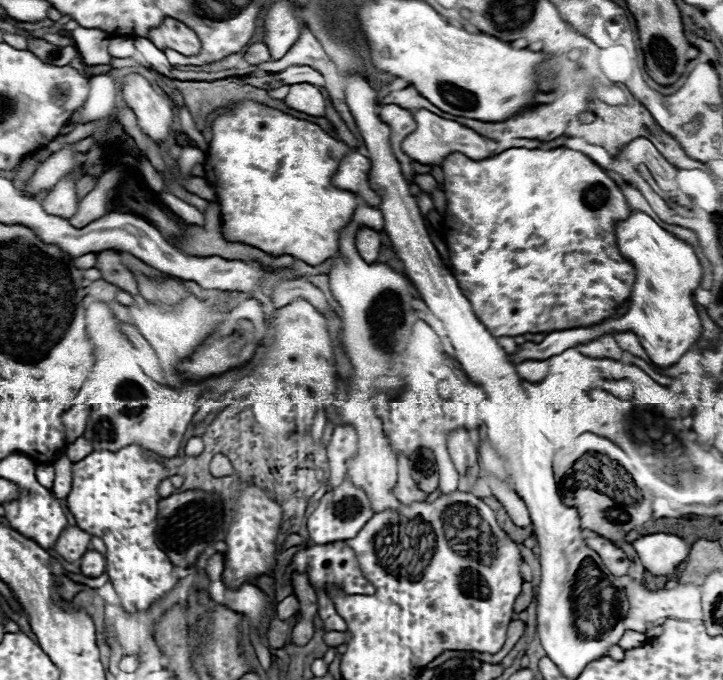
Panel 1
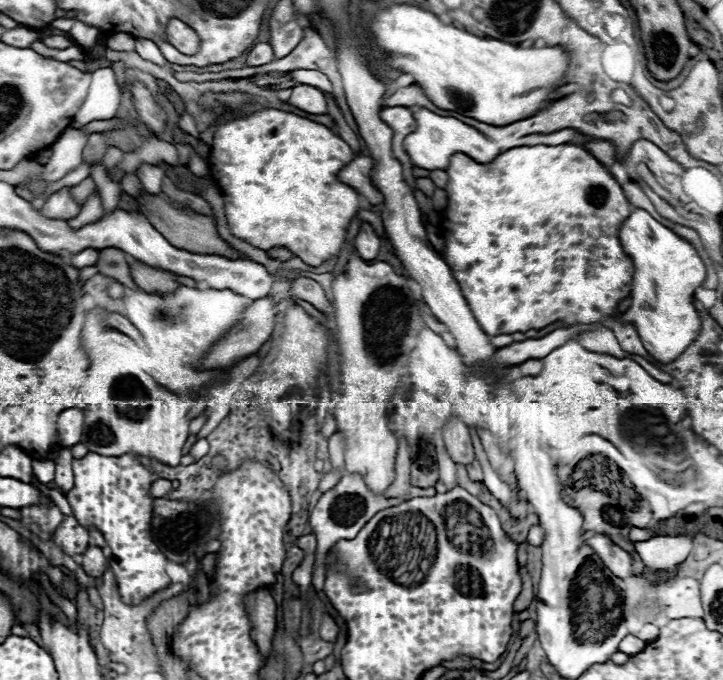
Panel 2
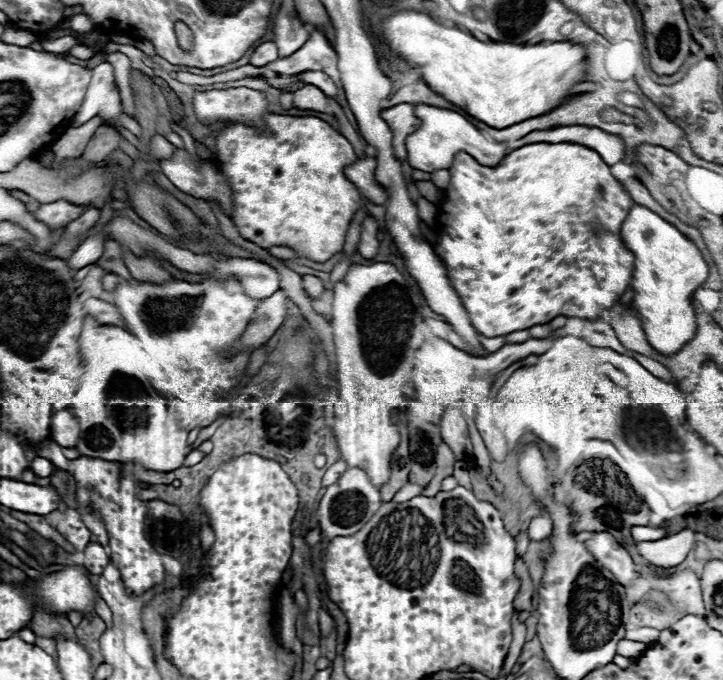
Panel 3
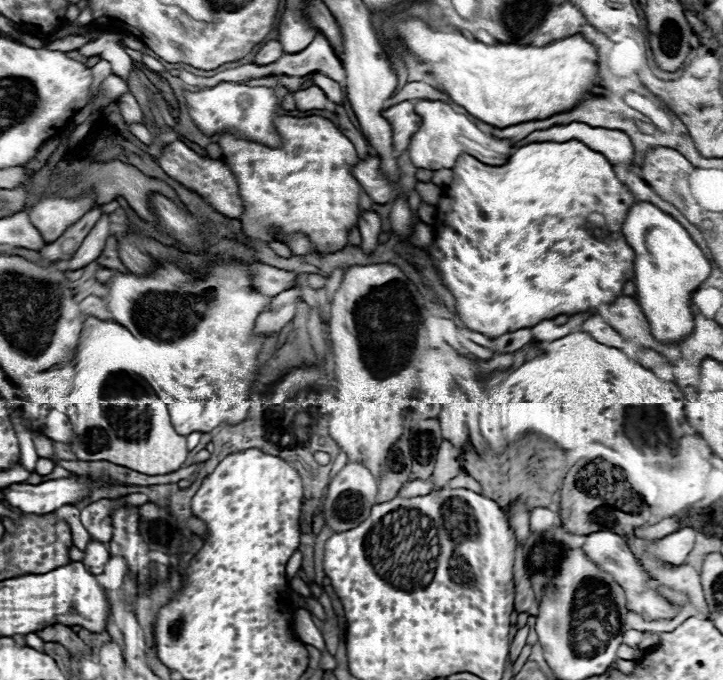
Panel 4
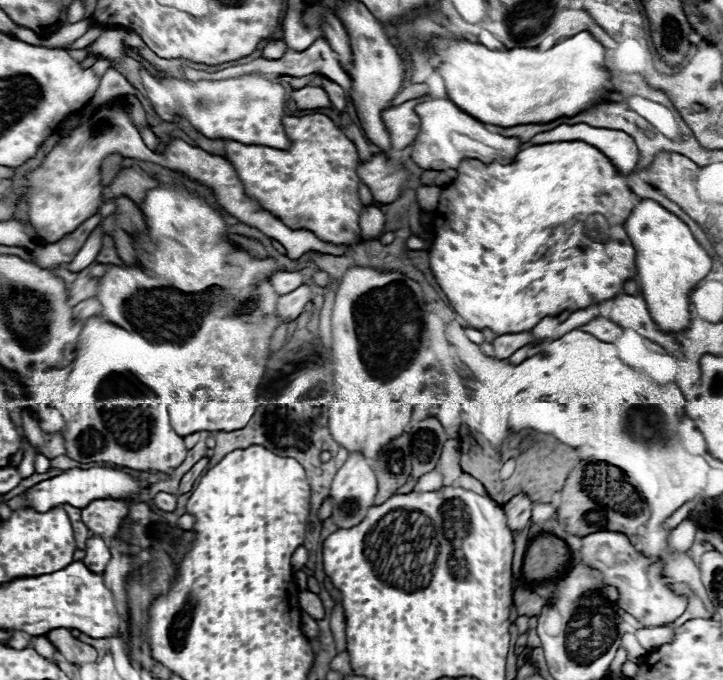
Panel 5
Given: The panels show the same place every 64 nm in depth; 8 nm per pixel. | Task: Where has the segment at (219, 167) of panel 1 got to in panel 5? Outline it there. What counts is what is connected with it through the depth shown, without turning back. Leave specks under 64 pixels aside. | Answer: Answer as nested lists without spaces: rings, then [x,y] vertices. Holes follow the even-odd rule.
[[[310,114],[302,118],[294,116],[284,116],[282,120],[284,130],[292,142],[290,150],[276,150],[268,146],[250,146],[250,144],[240,144],[234,140],[226,142],[226,158],[234,164],[248,196],[254,196],[254,200],[260,202],[262,208],[278,216],[288,228],[294,230],[310,230],[314,232],[320,240],[326,240],[330,244],[358,244],[360,236],[360,226],[358,226],[358,216],[362,210],[360,198],[358,198],[358,164],[360,158],[356,154],[354,142],[324,114]]]

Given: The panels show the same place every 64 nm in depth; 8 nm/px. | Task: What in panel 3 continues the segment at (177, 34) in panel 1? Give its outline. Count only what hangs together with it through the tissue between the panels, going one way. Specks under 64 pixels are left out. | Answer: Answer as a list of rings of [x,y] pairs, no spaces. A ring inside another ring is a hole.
[[[176,22],[176,32],[178,32],[178,42],[180,46],[186,50],[190,48],[190,42],[192,42],[192,32],[190,28],[184,24],[184,22]]]

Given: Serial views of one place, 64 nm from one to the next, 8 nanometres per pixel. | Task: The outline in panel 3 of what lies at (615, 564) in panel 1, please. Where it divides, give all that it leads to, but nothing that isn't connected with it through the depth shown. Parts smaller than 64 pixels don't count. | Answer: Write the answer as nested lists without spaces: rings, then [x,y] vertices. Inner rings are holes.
[[[594,532],[592,538],[586,540],[584,544],[590,550],[590,554],[606,570],[610,570],[622,586],[630,586],[638,578],[636,564],[632,562],[628,550],[612,534],[608,534],[608,532]]]

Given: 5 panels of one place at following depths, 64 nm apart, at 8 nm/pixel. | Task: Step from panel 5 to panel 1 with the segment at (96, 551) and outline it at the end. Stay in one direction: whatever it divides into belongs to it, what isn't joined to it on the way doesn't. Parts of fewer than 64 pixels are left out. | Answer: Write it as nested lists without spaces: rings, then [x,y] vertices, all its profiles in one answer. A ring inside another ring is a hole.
[[[88,550],[84,556],[82,556],[82,574],[84,576],[90,576],[90,578],[96,578],[100,574],[104,574],[106,570],[106,560],[100,552],[96,550]]]

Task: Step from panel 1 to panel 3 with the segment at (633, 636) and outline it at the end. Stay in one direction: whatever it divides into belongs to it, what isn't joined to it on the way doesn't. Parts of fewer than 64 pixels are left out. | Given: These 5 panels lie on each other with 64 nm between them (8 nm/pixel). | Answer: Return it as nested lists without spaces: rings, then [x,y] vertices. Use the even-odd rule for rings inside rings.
[[[620,640],[618,642],[618,654],[624,658],[636,658],[640,656],[648,646],[642,642],[632,642],[632,640]]]

